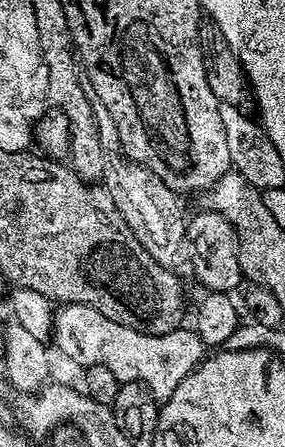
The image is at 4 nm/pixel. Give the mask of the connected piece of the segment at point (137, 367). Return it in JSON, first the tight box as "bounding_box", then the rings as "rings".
{"bounding_box":[52,304,208,402],"rings":[[[63,304],[55,311],[52,344],[77,366],[108,366],[119,382],[142,384],[159,402],[167,400],[208,355],[207,345],[189,327],[180,326],[168,334],[144,334],[132,330],[132,326],[112,322],[100,310],[83,304]]]}

